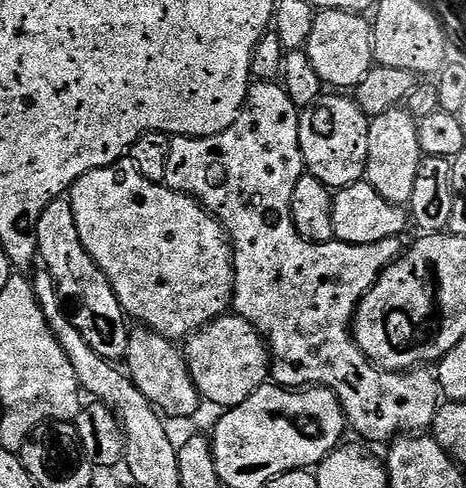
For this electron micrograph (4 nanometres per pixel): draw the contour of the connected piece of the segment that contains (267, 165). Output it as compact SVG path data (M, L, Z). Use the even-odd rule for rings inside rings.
M257 81L250 86L249 95L245 99L245 108L241 110L240 117L223 133L192 139L190 135L179 135L169 140L169 156L167 157L167 177L164 184L172 191L181 191L184 195L190 195L197 200L210 215L214 215L225 234L229 236L229 242L233 248L233 302L232 310L242 315L258 333L264 337L269 347L271 356L271 379L278 387L290 389L304 389L307 387L327 387L337 394L337 400L341 403L341 410L345 412L345 418L351 431L370 439L373 443L385 443L404 436L406 433L425 433L432 428L433 418L437 416L438 407L442 406L443 394L438 386L438 376L429 369L414 369L412 371L382 371L359 349L357 340L353 337L353 316L357 314L357 307L366 293L375 285L375 281L388 269L394 261L403 253L403 243L400 238L384 239L375 241L371 245L351 245L350 243L310 243L295 229L295 221L291 213L291 193L295 193L295 185L299 185L302 175L306 174L303 153L299 149L299 121L301 111L291 101L291 97L285 91L284 86L277 81Z

